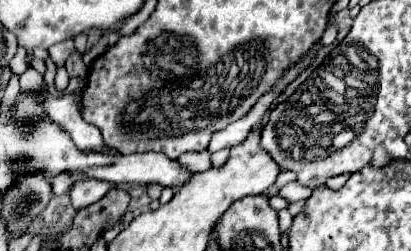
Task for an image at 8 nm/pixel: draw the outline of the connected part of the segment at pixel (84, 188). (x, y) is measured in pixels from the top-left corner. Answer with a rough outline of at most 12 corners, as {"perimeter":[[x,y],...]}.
{"perimeter":[[94,178],[70,190],[76,210],[94,204],[112,184]]}

